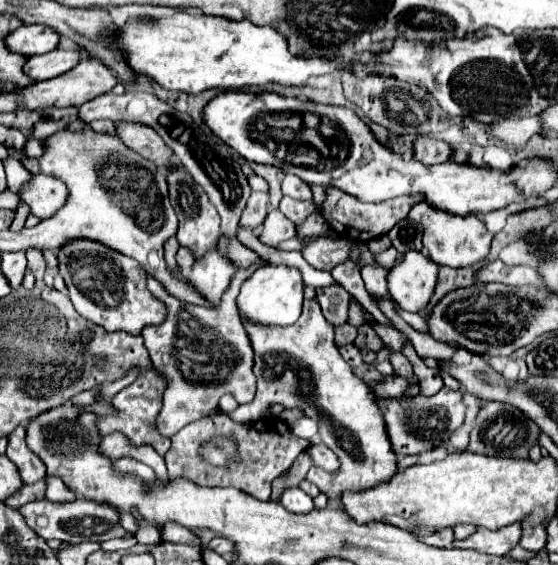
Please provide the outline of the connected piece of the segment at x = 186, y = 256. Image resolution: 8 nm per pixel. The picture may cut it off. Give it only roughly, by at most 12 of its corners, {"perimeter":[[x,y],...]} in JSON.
{"perimeter":[[180,247],[176,253],[176,263],[188,277],[192,269],[192,251]]}

